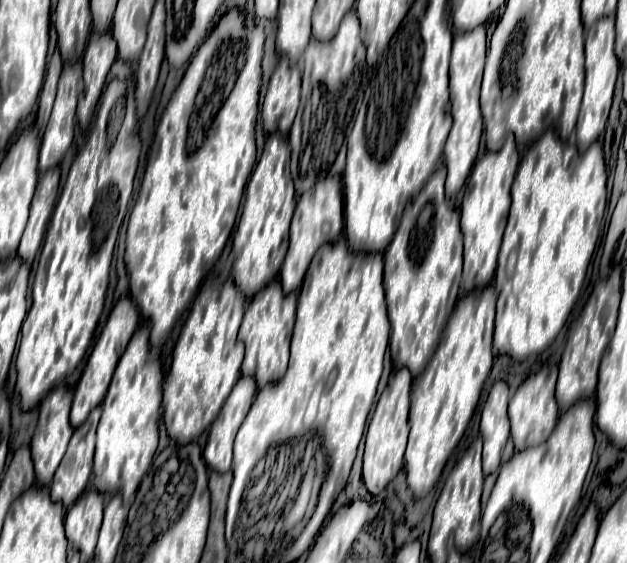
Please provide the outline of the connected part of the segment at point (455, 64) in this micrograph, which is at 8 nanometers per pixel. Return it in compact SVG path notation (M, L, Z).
M478 25L470 33L454 35L452 41L452 55L450 55L450 113L452 113L452 129L444 147L444 161L448 167L446 177L446 195L452 199L460 187L464 185L466 177L470 175L470 169L474 165L478 143L482 135L482 115L480 115L480 81L486 61L486 27Z

